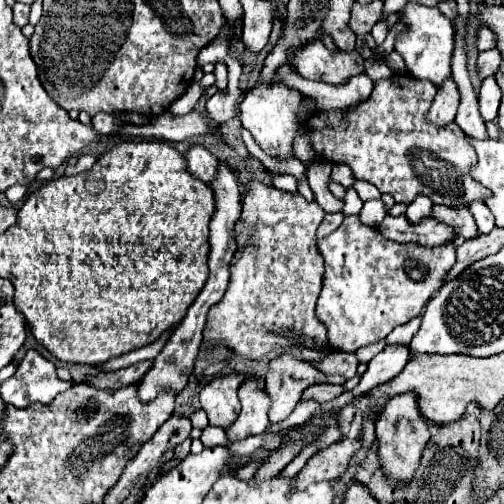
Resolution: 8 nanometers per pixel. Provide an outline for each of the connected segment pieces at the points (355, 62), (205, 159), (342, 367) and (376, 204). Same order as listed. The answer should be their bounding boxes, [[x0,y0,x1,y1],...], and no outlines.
[[292,39,364,85],[186,145,218,185],[314,351,358,379],[360,199,388,225]]

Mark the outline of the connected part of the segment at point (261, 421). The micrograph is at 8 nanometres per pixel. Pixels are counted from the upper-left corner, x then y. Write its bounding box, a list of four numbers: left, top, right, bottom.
[226,379,270,441]

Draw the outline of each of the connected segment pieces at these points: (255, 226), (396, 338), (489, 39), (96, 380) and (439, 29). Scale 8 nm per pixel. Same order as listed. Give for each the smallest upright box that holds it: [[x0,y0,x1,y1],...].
[[204,181,328,359],[386,317,420,347],[478,27,496,51],[86,361,154,389],[396,3,452,85]]

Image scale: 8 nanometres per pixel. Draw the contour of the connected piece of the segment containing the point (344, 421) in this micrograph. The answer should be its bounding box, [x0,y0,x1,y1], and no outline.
[337,406,356,442]

